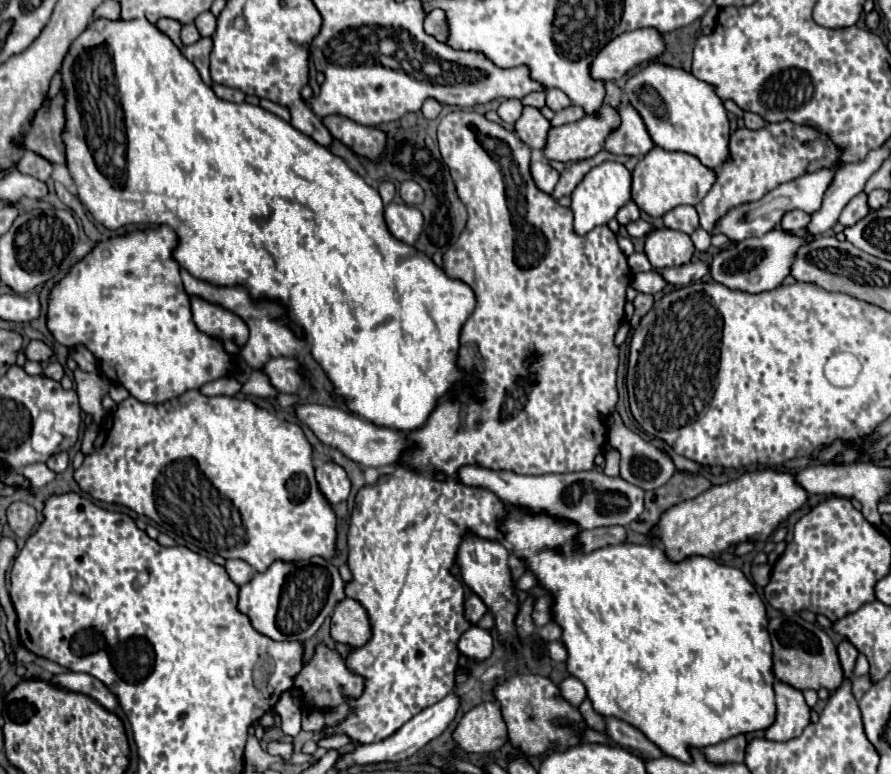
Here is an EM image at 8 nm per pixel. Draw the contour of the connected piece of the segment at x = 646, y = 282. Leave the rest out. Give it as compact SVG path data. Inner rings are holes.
M640 272L634 274L632 278L632 288L636 292L644 292L644 294L656 294L666 286L666 282L662 280L662 276L658 272Z

